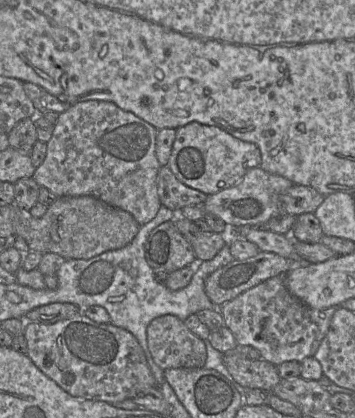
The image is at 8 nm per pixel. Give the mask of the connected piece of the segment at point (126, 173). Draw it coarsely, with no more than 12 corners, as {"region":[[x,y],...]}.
{"region":[[111,101],[59,114],[32,178],[142,226],[157,129]]}

